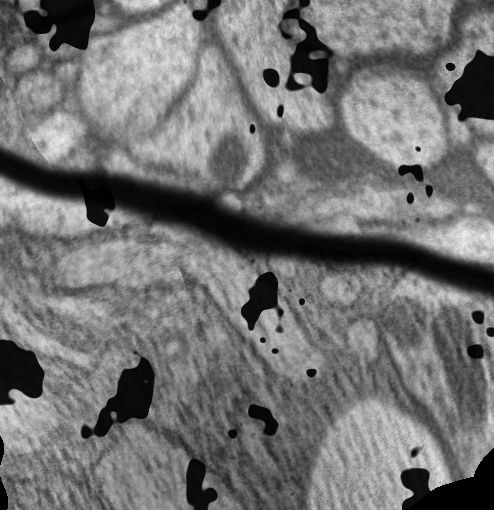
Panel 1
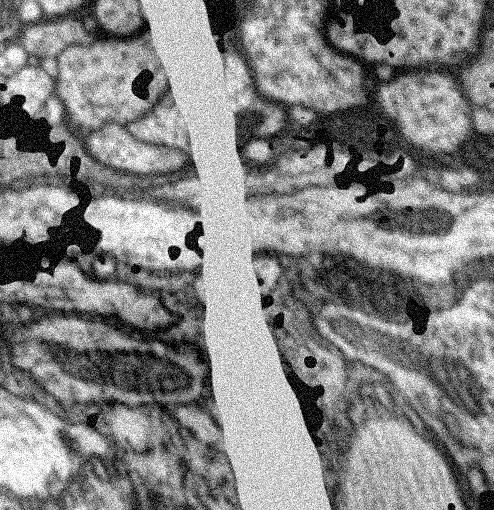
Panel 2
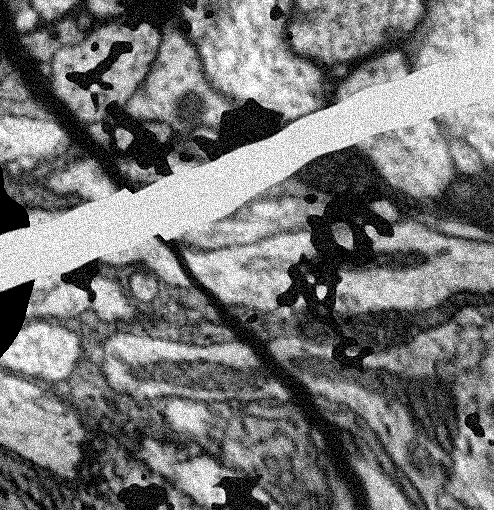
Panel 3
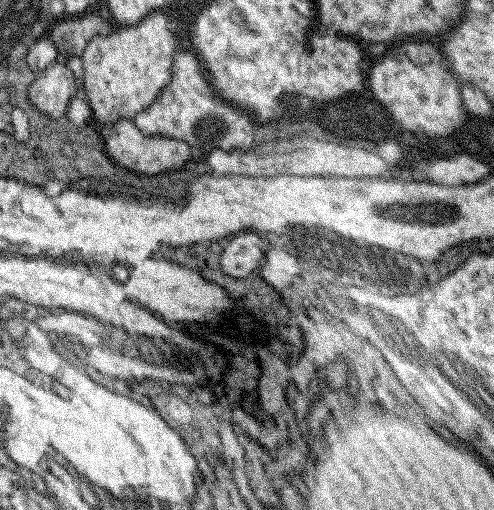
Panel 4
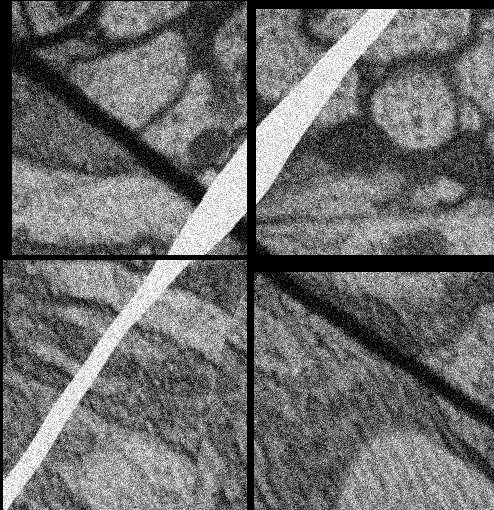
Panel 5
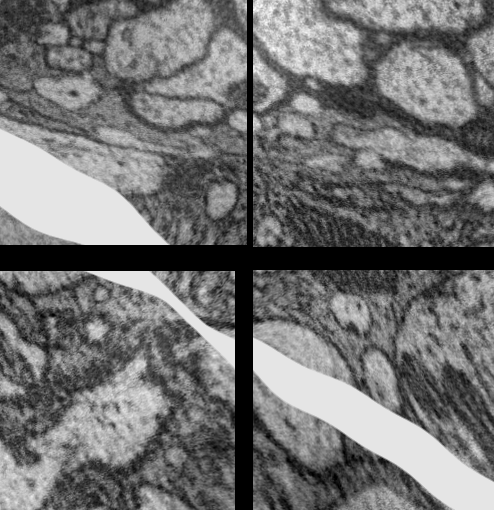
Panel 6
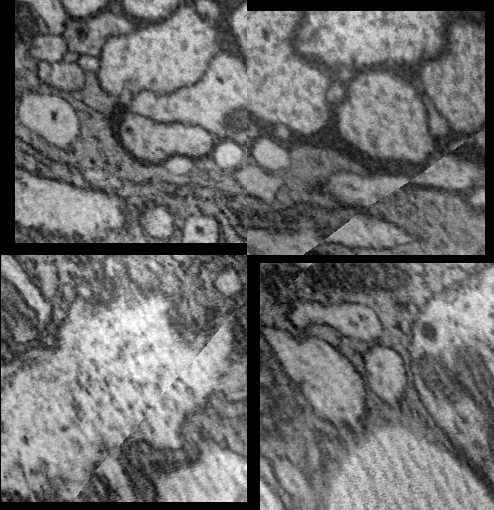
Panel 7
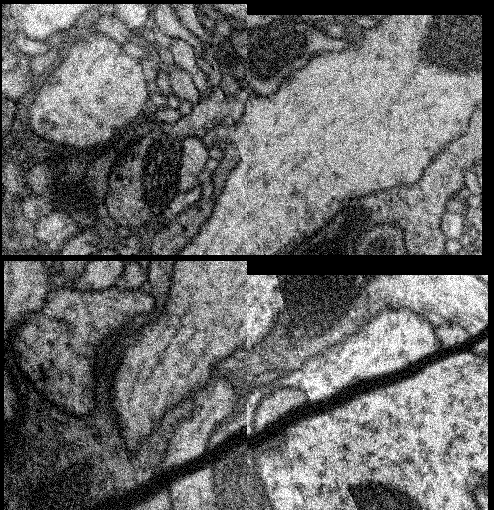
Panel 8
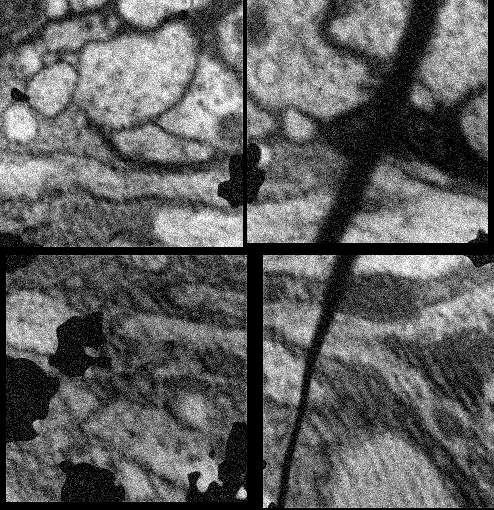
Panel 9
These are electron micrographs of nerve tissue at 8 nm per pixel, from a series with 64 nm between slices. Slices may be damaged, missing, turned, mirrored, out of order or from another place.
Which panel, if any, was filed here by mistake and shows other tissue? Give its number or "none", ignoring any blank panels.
8

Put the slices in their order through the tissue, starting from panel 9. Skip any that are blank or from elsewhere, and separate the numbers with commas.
9, 3, 2, 4, 5, 1, 6, 7

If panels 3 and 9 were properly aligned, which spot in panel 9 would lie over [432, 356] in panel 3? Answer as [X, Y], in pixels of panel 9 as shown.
[440, 329]

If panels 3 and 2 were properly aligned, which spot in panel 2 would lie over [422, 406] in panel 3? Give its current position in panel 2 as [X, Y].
[444, 374]

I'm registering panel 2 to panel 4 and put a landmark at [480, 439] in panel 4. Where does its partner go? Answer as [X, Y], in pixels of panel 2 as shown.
[443, 427]

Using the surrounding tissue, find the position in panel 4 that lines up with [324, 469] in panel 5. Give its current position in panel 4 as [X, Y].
[294, 468]

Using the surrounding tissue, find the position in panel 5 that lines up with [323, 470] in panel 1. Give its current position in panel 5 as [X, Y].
[356, 488]

